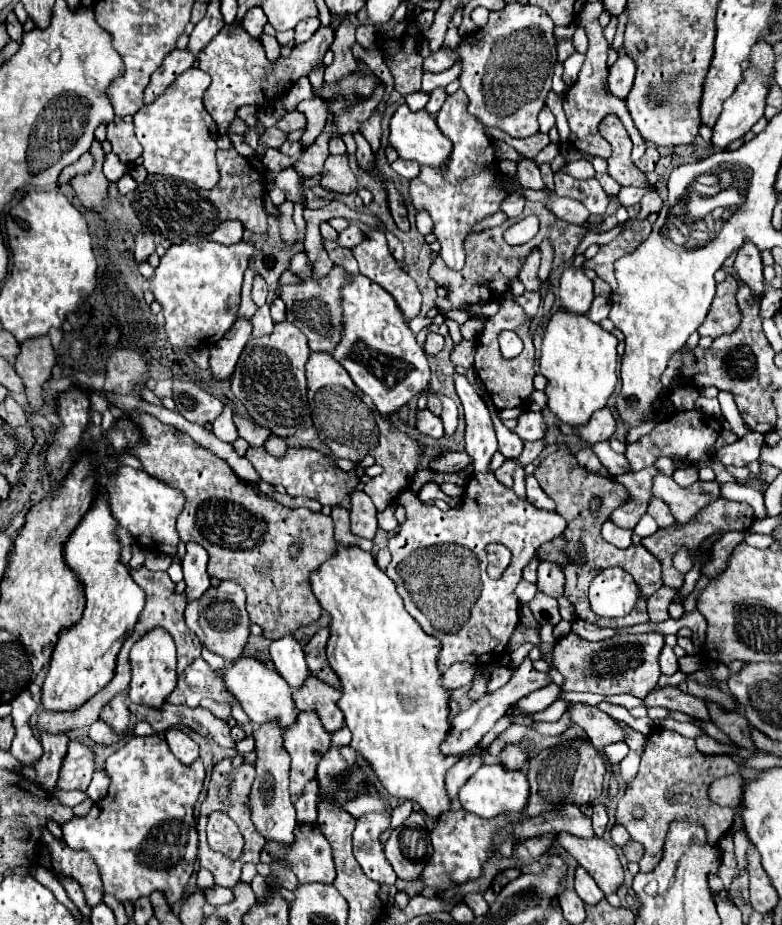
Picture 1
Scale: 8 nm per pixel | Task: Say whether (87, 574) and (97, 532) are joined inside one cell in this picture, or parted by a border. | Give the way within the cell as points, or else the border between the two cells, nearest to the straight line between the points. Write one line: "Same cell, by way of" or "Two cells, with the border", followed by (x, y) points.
Same cell, by way of (81, 543)

